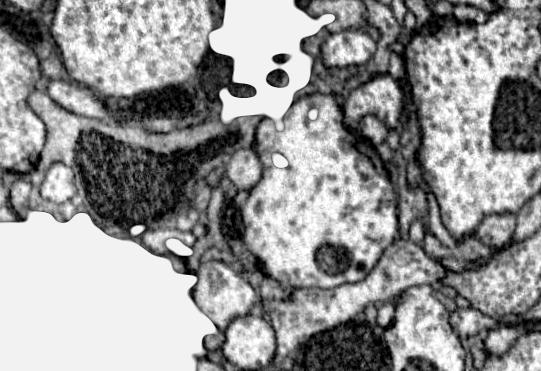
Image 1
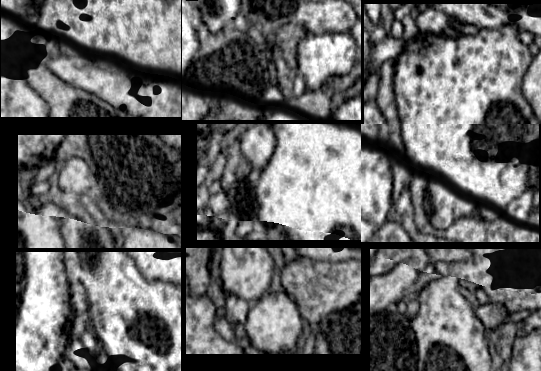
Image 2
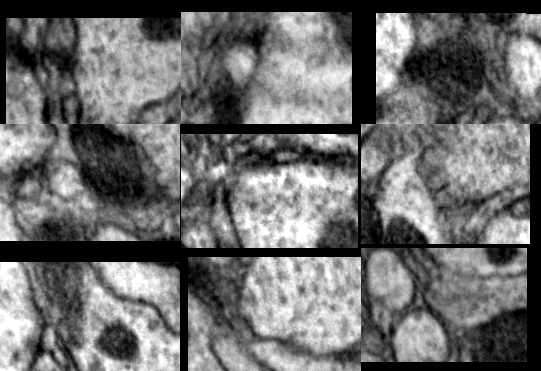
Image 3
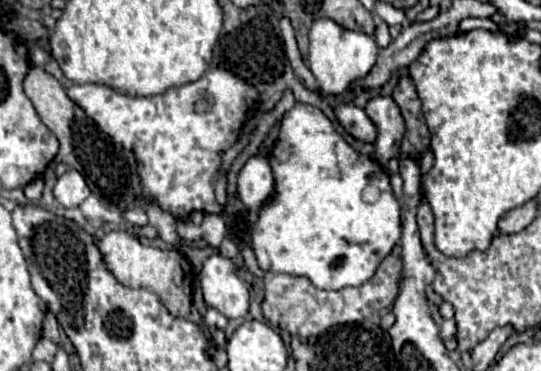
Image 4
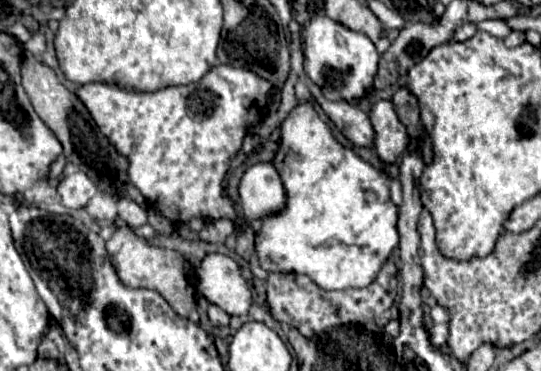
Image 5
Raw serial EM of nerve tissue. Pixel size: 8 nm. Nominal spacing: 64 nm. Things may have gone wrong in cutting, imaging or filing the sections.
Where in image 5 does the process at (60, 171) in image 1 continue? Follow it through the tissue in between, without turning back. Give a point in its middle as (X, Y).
(76, 191)

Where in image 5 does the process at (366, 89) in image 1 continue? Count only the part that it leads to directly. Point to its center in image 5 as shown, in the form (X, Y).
(391, 141)

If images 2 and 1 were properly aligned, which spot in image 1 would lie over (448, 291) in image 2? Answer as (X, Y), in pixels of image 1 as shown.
(422, 299)

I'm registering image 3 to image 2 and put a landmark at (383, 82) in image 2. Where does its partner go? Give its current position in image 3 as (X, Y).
(215, 200)

